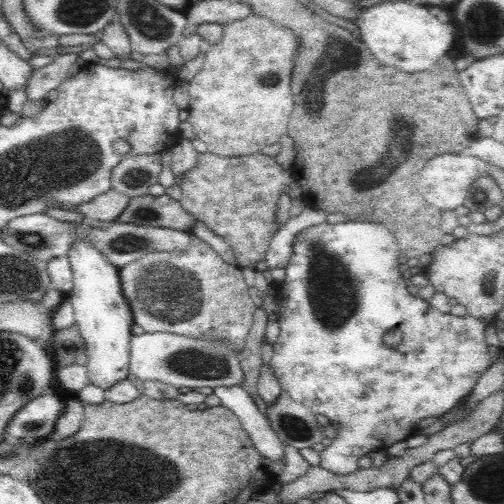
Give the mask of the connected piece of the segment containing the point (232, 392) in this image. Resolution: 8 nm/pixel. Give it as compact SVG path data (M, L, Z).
M216 386L213 393L220 398L222 406L230 409L240 419L262 458L270 458L272 461L284 459L285 443L278 438L269 419L258 408L259 403L250 398L250 393L244 387Z

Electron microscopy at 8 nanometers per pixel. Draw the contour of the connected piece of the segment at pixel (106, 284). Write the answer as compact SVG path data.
M83 234L78 236L76 244L72 244L72 250L68 252L67 258L72 267L72 290L69 290L65 297L73 304L75 324L79 326L80 336L84 340L86 357L88 357L88 362L85 364L88 371L87 377L90 383L100 386L102 390L106 390L110 386L114 386L116 382L128 377L128 370L130 370L130 340L134 323L132 309L123 295L118 272L119 267L112 266Z

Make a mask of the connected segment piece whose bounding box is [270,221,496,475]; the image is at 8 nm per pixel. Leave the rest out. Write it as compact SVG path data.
M351 221L338 222L338 224L324 222L319 226L306 228L306 230L296 234L296 240L294 240L294 246L292 246L292 256L290 256L285 267L284 280L280 281L281 290L278 296L280 296L282 302L286 302L286 306L279 309L277 322L280 332L277 341L273 344L274 355L270 365L272 371L276 373L276 378L280 381L281 387L288 392L292 399L305 404L315 414L327 416L331 425L336 429L337 436L320 453L319 464L336 474L343 475L354 472L358 468L359 458L368 454L370 450L384 451L400 440L406 441L409 436L416 433L418 420L430 416L439 418L444 412L452 410L464 396L472 391L481 374L494 360L494 356L490 355L488 351L489 345L486 343L485 332L486 327L493 323L496 317L480 319L470 315L454 316L450 313L438 312L427 303L427 300L419 297L411 289L410 284L404 279L398 267L400 266L399 257L399 246L395 236L380 224Z

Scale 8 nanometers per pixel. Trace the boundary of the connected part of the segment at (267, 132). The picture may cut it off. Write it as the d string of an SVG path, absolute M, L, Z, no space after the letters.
M255 14L244 20L222 24L222 29L224 34L220 42L209 47L202 69L190 80L187 124L191 125L196 138L206 143L211 154L222 157L260 154L266 146L278 143L280 136L288 134L288 120L294 108L290 72L294 68L292 58L299 44L291 30Z

